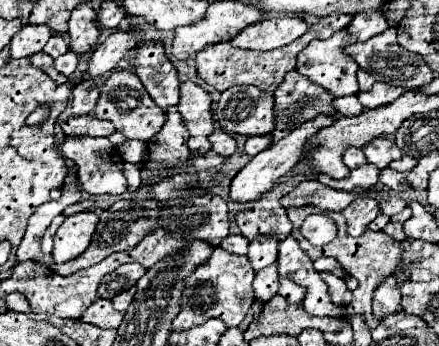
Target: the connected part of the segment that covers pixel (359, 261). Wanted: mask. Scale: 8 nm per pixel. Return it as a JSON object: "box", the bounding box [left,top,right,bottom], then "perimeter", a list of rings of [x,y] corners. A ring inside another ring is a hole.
{"box":[287,206,403,324],"perimeter":[[[313,206],[289,208],[287,214],[289,214],[289,220],[293,222],[293,232],[291,232],[291,236],[299,242],[299,246],[309,254],[311,260],[317,260],[317,258],[321,258],[321,256],[333,256],[333,258],[337,258],[337,262],[341,262],[341,266],[343,266],[351,276],[355,276],[355,278],[359,280],[357,290],[353,290],[353,302],[347,306],[345,316],[347,316],[347,318],[353,318],[353,316],[361,314],[361,316],[365,316],[365,320],[371,324],[371,322],[375,320],[375,318],[373,318],[373,310],[371,310],[373,290],[375,290],[375,286],[381,282],[381,278],[385,278],[385,276],[389,276],[389,274],[395,272],[395,268],[397,268],[397,264],[399,264],[403,253],[400,242],[391,240],[391,238],[389,238],[387,234],[383,234],[383,232],[373,232],[373,230],[365,230],[361,236],[353,238],[353,236],[349,236],[347,230],[345,230],[343,216],[337,214],[337,216],[331,216],[331,218],[335,220],[335,224],[337,224],[337,236],[335,236],[335,240],[331,240],[331,242],[325,244],[325,246],[313,246],[313,244],[305,242],[305,238],[303,238],[301,232],[299,232],[299,228],[301,228],[301,222],[305,220],[305,216],[315,214],[315,212],[327,214],[327,212],[323,212],[323,210],[313,208]]]}

